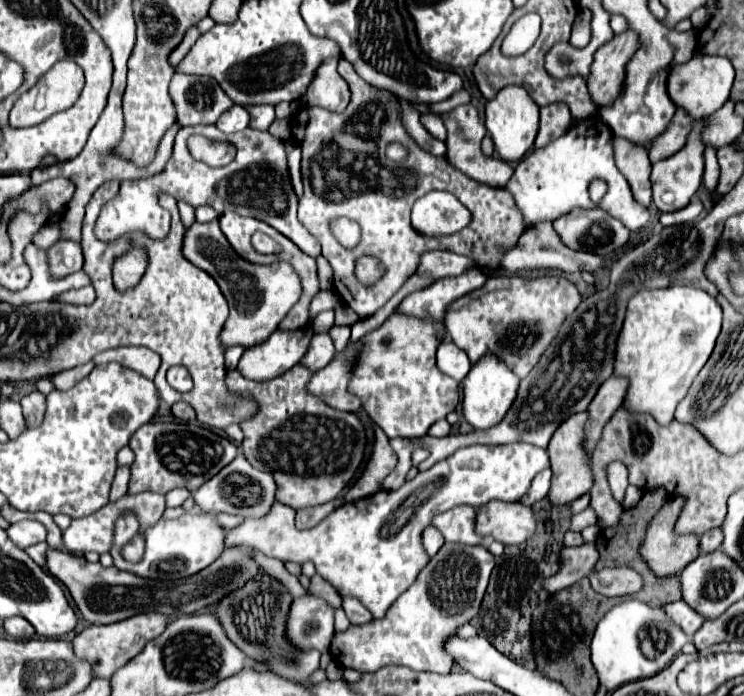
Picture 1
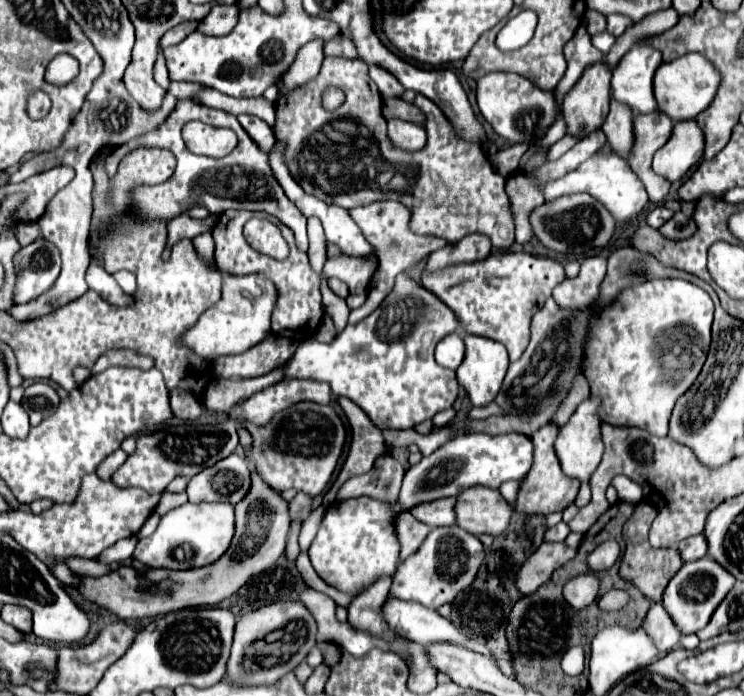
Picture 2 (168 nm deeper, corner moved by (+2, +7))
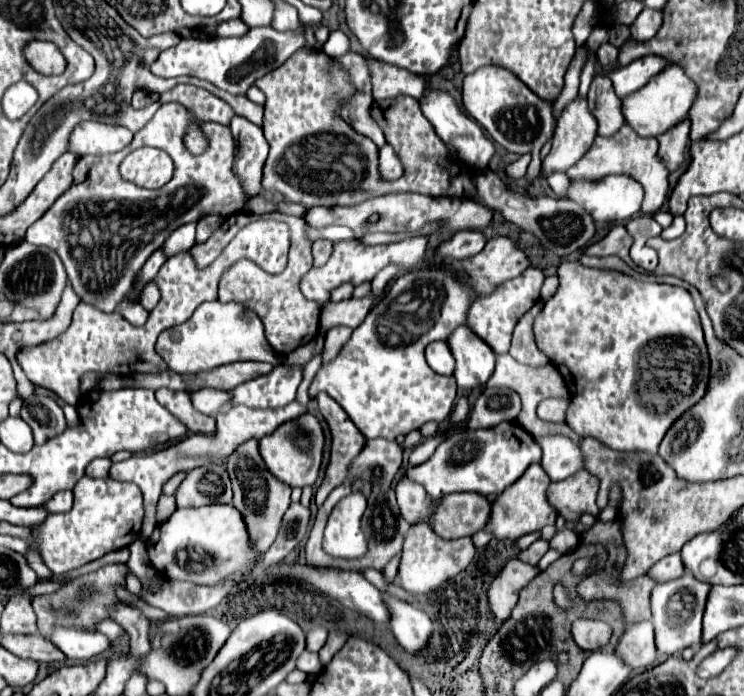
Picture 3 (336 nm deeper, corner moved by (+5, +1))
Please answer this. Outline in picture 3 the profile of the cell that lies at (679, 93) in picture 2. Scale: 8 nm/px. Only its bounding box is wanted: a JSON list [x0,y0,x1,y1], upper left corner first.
[622,64,694,138]

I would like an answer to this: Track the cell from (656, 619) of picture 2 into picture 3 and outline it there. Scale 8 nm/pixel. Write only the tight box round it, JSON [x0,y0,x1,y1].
[616,622,656,670]

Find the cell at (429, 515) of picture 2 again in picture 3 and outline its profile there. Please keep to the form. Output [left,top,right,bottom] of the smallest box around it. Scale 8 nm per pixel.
[396,476,432,524]

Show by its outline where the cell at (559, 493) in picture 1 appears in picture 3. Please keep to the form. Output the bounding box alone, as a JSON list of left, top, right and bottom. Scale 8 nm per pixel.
[486,464,556,540]

